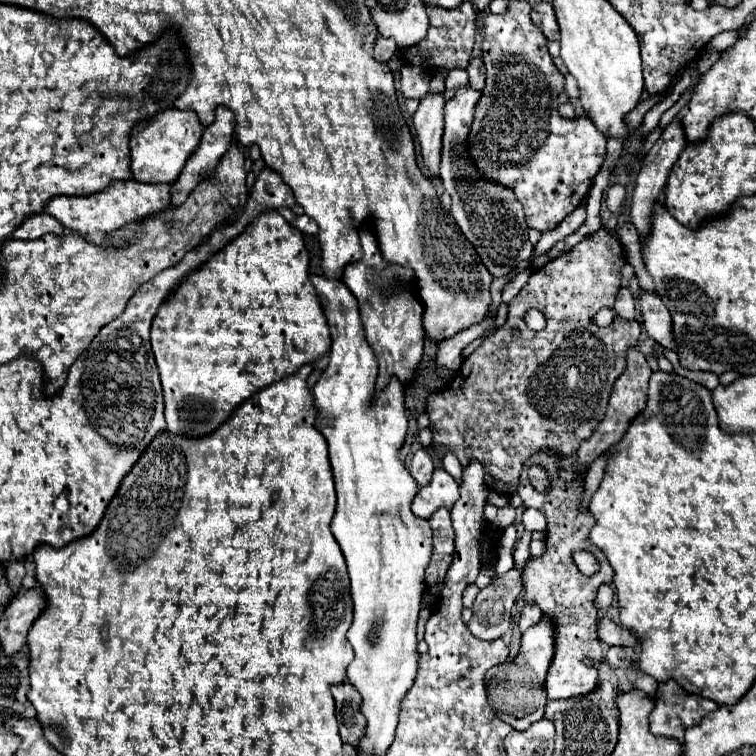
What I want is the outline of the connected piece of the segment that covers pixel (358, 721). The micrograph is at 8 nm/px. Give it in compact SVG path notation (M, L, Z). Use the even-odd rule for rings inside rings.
M350 683L332 685L332 695L336 701L336 717L340 725L342 741L358 745L358 739L364 731L364 717L360 713L360 693Z

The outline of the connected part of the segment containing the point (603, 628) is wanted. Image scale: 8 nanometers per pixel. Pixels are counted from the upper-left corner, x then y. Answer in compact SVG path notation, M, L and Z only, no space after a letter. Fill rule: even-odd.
M602 617L598 621L598 637L606 643L606 645L622 645L622 647L634 647L638 643L638 639L628 633L628 629L616 625L614 621L610 621L608 617Z

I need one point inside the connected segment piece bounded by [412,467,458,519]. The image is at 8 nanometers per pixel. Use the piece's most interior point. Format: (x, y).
(442, 491)

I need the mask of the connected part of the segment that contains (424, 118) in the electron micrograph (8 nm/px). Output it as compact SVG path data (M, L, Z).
M428 93L418 111L414 113L414 129L422 145L422 157L430 173L440 173L442 157L442 133L444 133L444 97L442 93Z

